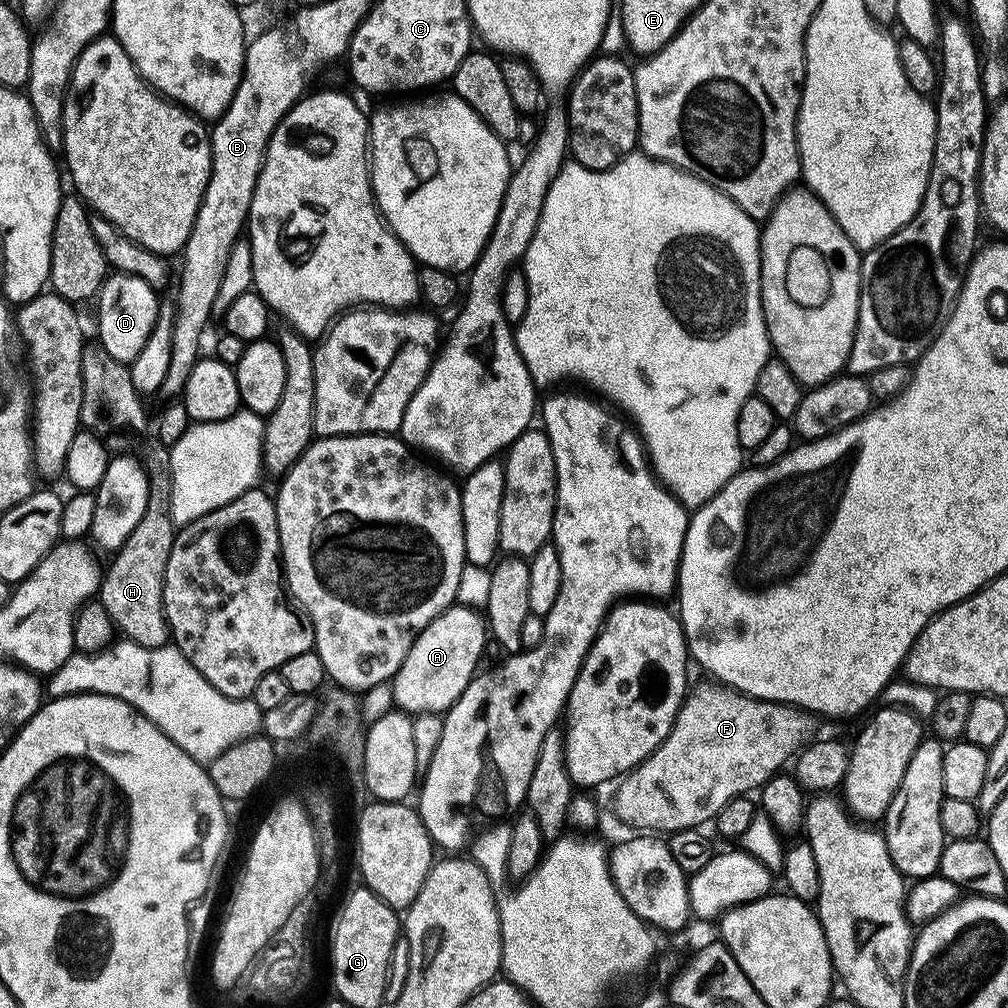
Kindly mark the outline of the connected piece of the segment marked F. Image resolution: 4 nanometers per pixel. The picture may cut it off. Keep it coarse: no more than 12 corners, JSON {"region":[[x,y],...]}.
{"region":[[715,682],[619,785],[648,834],[699,829],[781,775],[801,709]]}

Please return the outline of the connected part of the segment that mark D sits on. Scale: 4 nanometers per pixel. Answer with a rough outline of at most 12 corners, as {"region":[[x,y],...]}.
{"region":[[139,277],[104,283],[100,340],[131,365],[160,317],[159,293]]}

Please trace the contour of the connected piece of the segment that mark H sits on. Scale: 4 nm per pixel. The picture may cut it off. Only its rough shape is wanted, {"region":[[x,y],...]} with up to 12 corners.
{"region":[[169,449],[146,467],[146,518],[103,573],[98,600],[127,639],[169,647]]}

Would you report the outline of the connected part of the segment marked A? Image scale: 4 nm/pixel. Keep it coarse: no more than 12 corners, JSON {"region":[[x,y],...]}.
{"region":[[453,606],[414,642],[395,707],[447,714],[475,680],[489,625]]}

